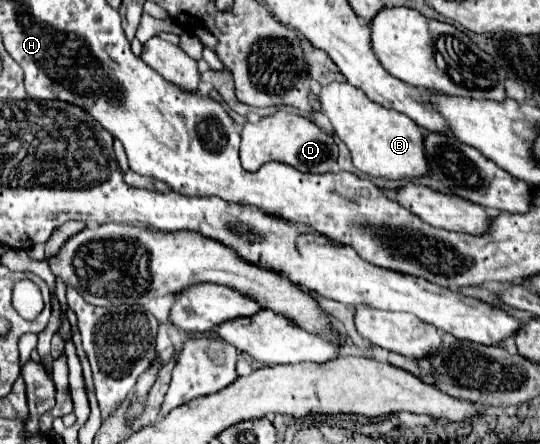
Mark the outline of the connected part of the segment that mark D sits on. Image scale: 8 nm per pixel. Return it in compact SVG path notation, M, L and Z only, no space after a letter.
M284 110L264 116L256 124L244 124L240 138L240 162L248 172L256 172L266 162L284 162L300 172L324 174L330 172L338 158L338 146L332 136L324 134L312 120Z

